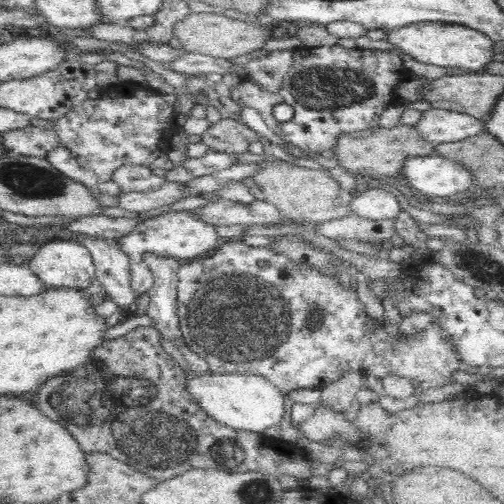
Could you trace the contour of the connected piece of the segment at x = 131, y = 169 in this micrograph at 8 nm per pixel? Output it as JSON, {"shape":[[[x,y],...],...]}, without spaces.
{"shape":[[[148,164],[120,165],[114,172],[112,180],[124,193],[157,190],[164,184],[165,178],[156,176],[152,172],[153,169],[153,165]]]}

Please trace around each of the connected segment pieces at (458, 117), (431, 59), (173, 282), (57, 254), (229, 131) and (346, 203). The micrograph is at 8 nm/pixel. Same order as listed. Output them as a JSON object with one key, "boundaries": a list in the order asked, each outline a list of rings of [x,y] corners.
{"boundaries":[[[[433,107],[417,123],[425,138],[436,143],[458,142],[487,130],[487,121],[471,114]]],[[[410,24],[410,26],[389,31],[386,39],[416,60],[444,68],[453,68],[459,72],[475,73],[486,70],[494,62],[494,55],[498,51],[502,51],[484,32],[460,24]]],[[[146,254],[141,258],[152,271],[154,282],[153,287],[148,290],[150,297],[147,315],[152,319],[154,330],[158,335],[182,353],[185,338],[180,326],[178,315],[178,271],[181,265],[176,258],[155,254]]],[[[62,238],[36,248],[29,267],[49,287],[81,291],[96,280],[97,272],[91,253],[80,244]]],[[[231,117],[221,119],[201,135],[201,140],[210,150],[245,153],[250,144],[260,142],[260,134],[245,123]]],[[[267,160],[260,165],[266,168],[258,173],[255,182],[263,193],[263,200],[275,205],[290,219],[297,220],[301,224],[314,226],[322,224],[326,220],[354,215],[352,205],[357,194],[354,191],[348,192],[346,188],[342,188],[328,171],[324,169],[308,170],[308,168],[282,163],[281,160]]]]}

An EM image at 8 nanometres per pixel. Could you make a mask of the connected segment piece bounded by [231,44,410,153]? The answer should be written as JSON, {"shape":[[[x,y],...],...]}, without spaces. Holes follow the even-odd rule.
{"shape":[[[338,44],[321,47],[302,46],[293,51],[293,61],[294,66],[289,70],[284,88],[279,93],[264,92],[254,83],[242,81],[242,84],[231,88],[231,98],[239,105],[247,105],[258,110],[268,128],[290,145],[315,153],[334,150],[338,146],[339,138],[344,135],[378,127],[380,116],[386,112],[386,108],[399,103],[398,96],[395,96],[396,86],[410,76],[398,54],[377,49],[347,49]],[[276,104],[290,104],[294,108],[295,113],[291,120],[279,122],[274,117],[272,110]]]}

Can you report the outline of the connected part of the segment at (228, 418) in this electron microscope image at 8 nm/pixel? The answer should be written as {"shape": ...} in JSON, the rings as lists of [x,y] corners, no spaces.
{"shape":[[[208,370],[202,374],[192,372],[188,377],[188,388],[198,404],[218,422],[232,429],[259,433],[280,425],[286,414],[284,393],[262,376],[244,376],[238,373],[220,375]]]}

